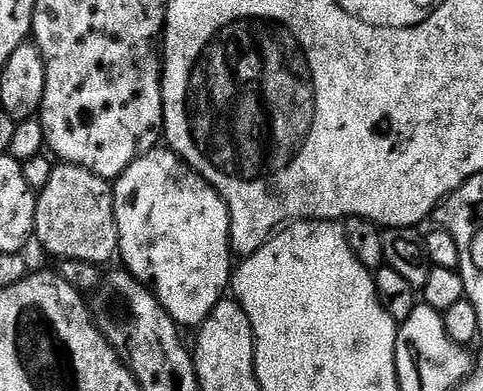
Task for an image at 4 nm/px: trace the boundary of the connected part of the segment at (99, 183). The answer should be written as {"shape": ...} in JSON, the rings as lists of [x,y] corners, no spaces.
{"shape":[[[69,164],[55,165],[51,179],[46,187],[37,195],[38,207],[34,217],[34,234],[36,242],[58,260],[67,262],[92,262],[101,264],[119,253],[118,225],[114,215],[114,192],[111,183],[105,178],[96,176],[91,170]]]}

